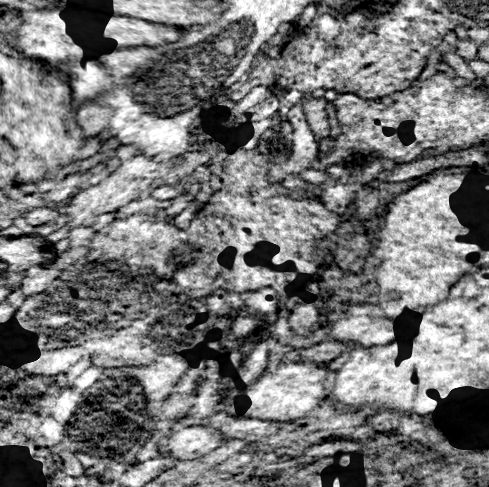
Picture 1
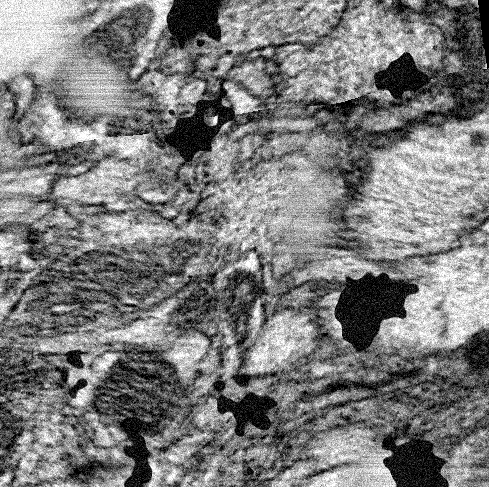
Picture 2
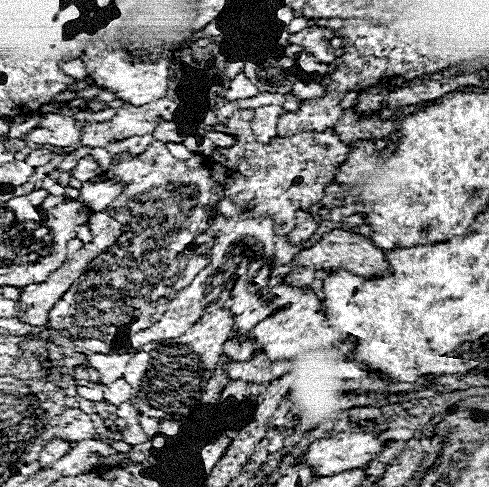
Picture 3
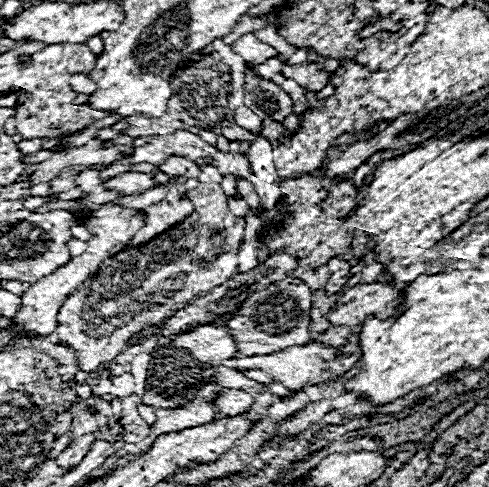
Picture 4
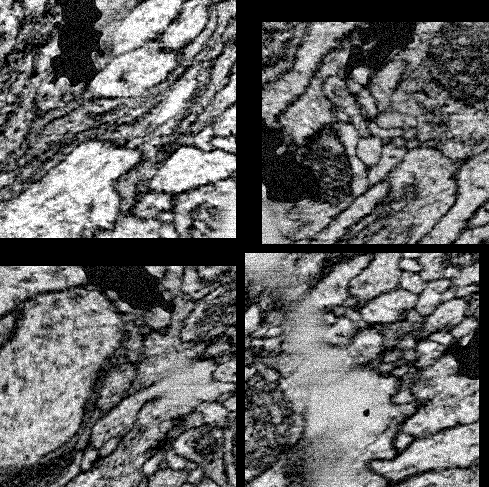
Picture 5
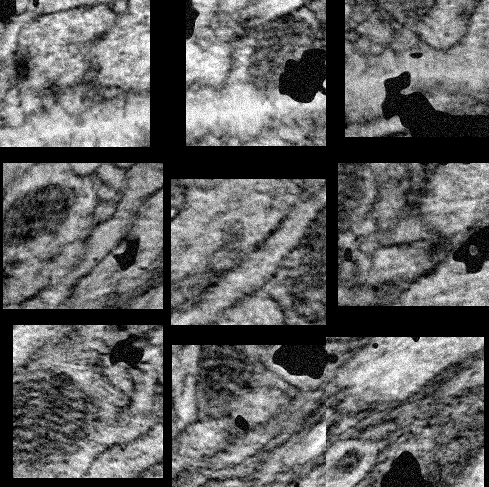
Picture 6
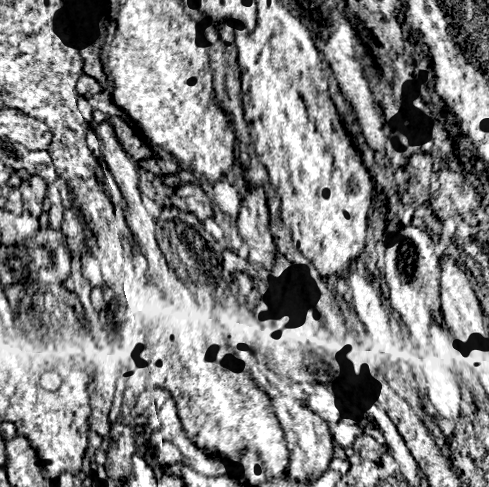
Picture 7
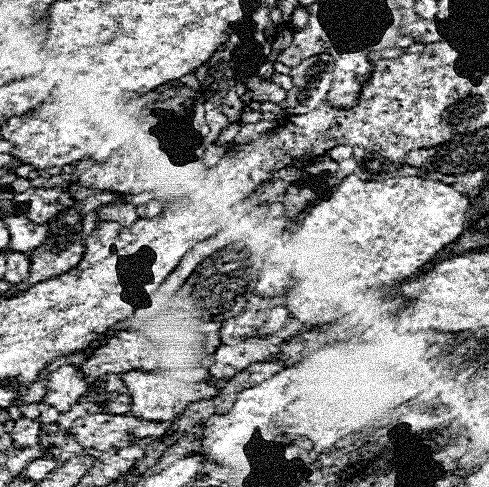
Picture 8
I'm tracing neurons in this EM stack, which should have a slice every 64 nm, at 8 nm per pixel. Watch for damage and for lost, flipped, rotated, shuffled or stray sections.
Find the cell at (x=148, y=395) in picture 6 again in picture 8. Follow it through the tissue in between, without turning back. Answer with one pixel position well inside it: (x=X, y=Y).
(x=27, y=431)

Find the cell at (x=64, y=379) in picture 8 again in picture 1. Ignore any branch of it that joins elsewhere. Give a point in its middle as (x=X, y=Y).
(x=51, y=433)

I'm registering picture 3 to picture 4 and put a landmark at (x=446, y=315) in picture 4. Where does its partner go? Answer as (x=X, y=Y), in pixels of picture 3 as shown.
(x=419, y=300)

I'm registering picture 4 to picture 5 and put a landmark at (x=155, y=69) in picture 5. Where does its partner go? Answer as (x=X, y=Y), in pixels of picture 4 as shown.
(x=307, y=475)

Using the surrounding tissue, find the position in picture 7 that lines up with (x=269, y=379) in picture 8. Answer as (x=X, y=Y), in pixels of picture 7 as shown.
(x=283, y=219)

